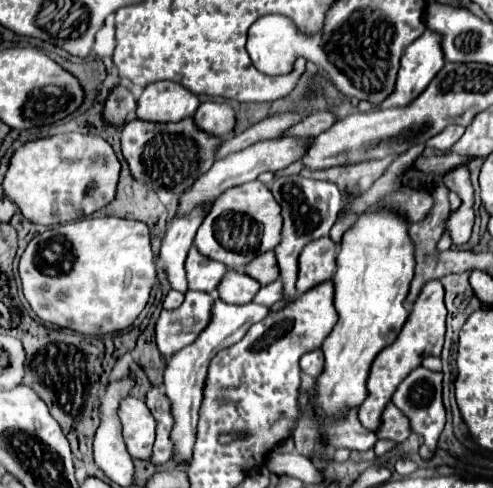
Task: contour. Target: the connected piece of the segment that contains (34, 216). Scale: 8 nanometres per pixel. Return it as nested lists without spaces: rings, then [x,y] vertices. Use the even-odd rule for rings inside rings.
[[[58,134],[22,144],[10,158],[2,180],[4,194],[34,224],[54,226],[74,222],[110,204],[116,196],[120,162],[100,136]]]

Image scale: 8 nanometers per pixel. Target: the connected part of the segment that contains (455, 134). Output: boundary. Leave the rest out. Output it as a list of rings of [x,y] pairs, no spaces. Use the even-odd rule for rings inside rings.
[[[452,124],[452,126],[444,128],[440,134],[436,134],[434,138],[430,138],[430,140],[426,142],[426,146],[436,148],[436,150],[448,150],[448,148],[452,148],[452,146],[460,140],[462,134],[464,134],[464,126]]]

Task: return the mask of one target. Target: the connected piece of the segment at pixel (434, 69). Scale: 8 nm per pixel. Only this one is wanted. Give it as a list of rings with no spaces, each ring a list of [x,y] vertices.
[[[426,30],[412,46],[406,48],[394,92],[378,108],[406,106],[418,98],[418,94],[424,92],[424,86],[428,86],[428,82],[432,82],[432,78],[440,72],[440,66],[444,66],[442,56],[440,40],[436,34]]]

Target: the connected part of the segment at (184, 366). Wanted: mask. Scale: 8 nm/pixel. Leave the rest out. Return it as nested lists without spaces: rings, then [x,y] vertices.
[[[222,298],[214,300],[212,306],[212,316],[208,326],[198,334],[198,338],[184,346],[182,350],[178,350],[176,354],[170,356],[170,360],[166,362],[166,370],[164,370],[164,394],[170,400],[170,414],[174,418],[174,426],[170,432],[170,440],[174,444],[174,460],[176,456],[180,458],[178,464],[188,466],[192,460],[192,448],[194,448],[194,440],[196,440],[196,424],[198,424],[198,408],[202,404],[202,390],[204,390],[204,374],[208,370],[208,362],[224,348],[236,344],[252,324],[260,322],[260,318],[264,318],[270,310],[266,306],[260,304],[226,304]]]

